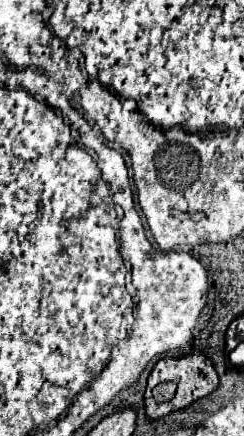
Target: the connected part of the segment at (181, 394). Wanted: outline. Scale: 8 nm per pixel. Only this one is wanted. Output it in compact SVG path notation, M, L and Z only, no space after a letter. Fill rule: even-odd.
M193 352L191 356L185 356L185 358L165 358L165 360L159 360L155 364L155 368L151 370L149 374L149 380L147 380L147 388L145 388L145 414L149 420L159 420L171 412L177 412L181 408L187 408L189 404L193 404L195 400L211 394L215 388L217 388L217 372L213 368L213 364L199 352ZM171 382L171 398L163 398L159 394L155 394L157 390L155 388L161 388L165 384Z

